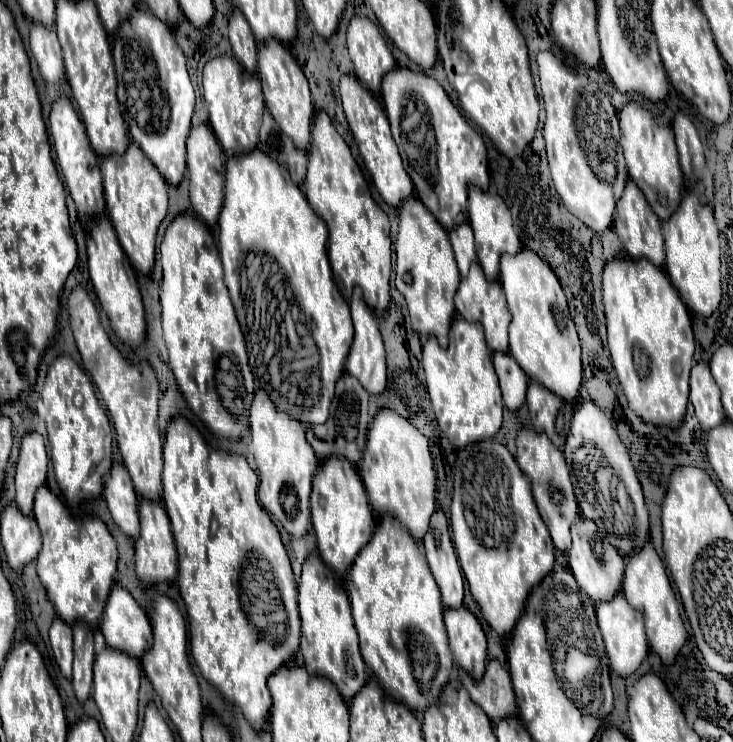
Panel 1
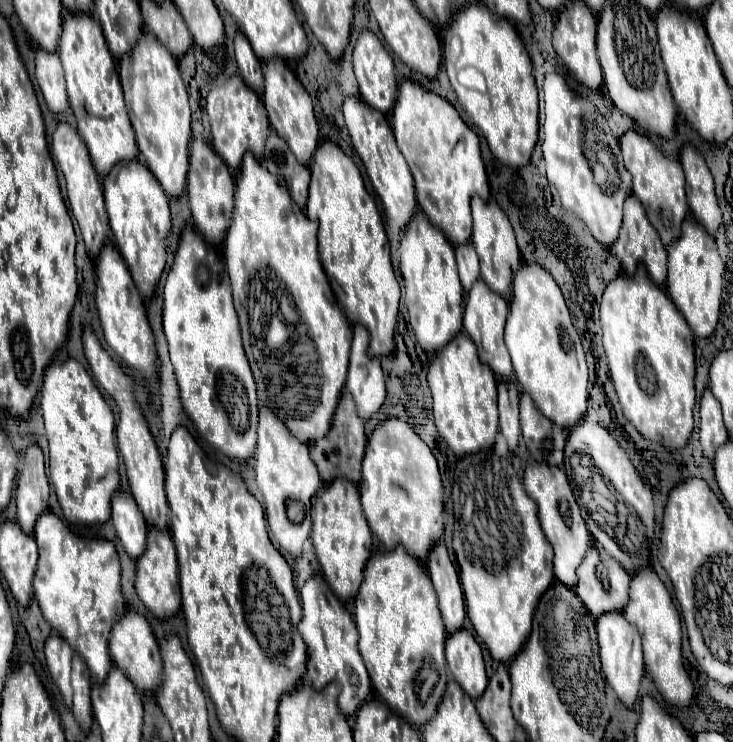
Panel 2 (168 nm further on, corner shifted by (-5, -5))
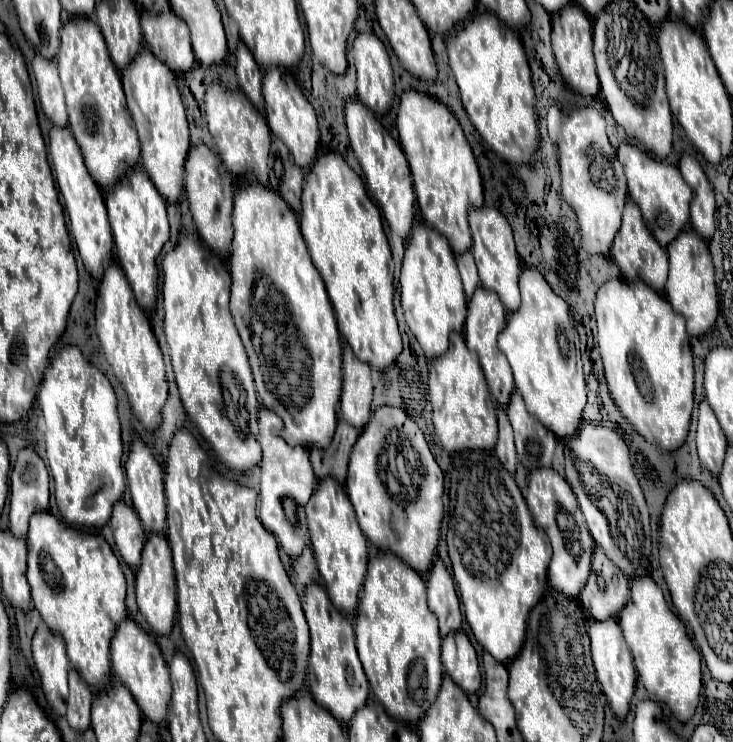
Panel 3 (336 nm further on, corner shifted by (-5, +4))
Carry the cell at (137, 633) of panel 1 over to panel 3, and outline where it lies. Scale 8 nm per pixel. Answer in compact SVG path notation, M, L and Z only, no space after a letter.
M125 618L111 640L111 666L113 674L123 680L123 684L131 690L133 698L139 702L141 712L145 718L153 722L165 722L167 718L167 706L171 702L171 682L169 682L169 668L163 660L161 648L155 640L149 638L149 634L133 620Z

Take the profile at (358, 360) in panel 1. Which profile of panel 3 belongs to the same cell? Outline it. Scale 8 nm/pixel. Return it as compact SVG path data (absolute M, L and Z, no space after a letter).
M349 344L343 348L343 394L341 394L341 414L355 428L363 428L371 418L373 382L371 366L355 360Z

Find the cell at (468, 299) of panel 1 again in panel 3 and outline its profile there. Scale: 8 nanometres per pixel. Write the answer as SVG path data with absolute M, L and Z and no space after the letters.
M479 286L479 290L475 290L475 294L469 300L467 320L465 320L465 342L467 342L467 348L477 352L481 368L483 368L487 384L489 384L489 390L491 390L493 398L503 406L509 402L509 398L511 398L511 394L515 390L515 380L513 380L513 372L511 372L511 366L507 362L507 356L497 346L497 336L505 326L505 316L507 316L507 312L505 312L499 296L495 292L491 292L491 290Z

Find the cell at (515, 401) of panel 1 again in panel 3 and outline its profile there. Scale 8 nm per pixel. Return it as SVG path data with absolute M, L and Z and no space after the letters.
M499 406L497 420L499 420L499 440L495 446L495 454L503 462L503 466L507 466L507 470L511 470L511 474L513 474L515 466L517 466L517 452L515 452L513 428L511 428L511 422L507 418L505 406Z

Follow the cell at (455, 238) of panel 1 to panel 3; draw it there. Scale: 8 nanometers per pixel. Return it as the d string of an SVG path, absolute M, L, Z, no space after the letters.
M471 252L459 254L457 256L457 266L459 266L459 272L461 272L465 294L467 294L467 298L471 298L473 290L479 286L479 274L477 274L477 266L475 266L473 254Z

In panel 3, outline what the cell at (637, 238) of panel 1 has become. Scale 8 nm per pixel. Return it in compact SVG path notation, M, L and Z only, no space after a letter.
M627 200L625 210L623 210L623 224L613 240L613 248L611 248L611 260L619 266L621 276L627 280L635 280L635 278L643 278L643 282L647 282L653 290L663 292L663 286L667 282L667 274L669 274L669 262L667 262L667 252L665 248L655 240L655 236L647 230L641 210L633 200Z

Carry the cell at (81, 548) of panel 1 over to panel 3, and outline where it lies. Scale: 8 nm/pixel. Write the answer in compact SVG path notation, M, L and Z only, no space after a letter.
M35 512L29 522L27 534L27 578L31 586L31 598L35 608L41 612L43 622L55 632L61 634L67 644L67 656L71 664L79 670L81 678L95 690L103 690L111 682L111 660L109 644L119 622L127 616L125 608L125 576L121 572L119 560L111 550L109 542L99 534L77 532L69 526L63 526L51 512Z

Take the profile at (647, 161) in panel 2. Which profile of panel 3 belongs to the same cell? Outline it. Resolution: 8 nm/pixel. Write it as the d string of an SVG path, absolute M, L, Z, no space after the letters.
M621 144L617 150L617 158L625 168L625 176L629 184L629 198L641 208L645 224L651 230L651 234L659 240L661 246L667 246L689 222L691 188L683 180L677 166L649 158L647 152L631 144Z

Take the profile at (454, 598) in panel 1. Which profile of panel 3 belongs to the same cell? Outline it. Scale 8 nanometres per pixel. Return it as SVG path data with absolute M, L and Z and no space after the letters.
M441 558L433 562L433 568L427 576L427 602L429 602L429 610L439 618L441 636L447 636L449 632L461 628L463 614L461 614L455 582Z

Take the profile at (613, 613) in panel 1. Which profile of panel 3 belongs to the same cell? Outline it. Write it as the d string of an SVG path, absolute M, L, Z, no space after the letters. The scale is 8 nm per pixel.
M609 618L605 622L593 620L589 626L589 636L591 636L591 656L593 656L593 664L595 664L595 672L597 672L597 680L613 708L613 712L617 714L619 720L625 718L625 714L629 712L629 702L633 698L635 692L635 684L637 684L637 674L635 674L635 664L631 658L631 650L623 638L621 626L617 622L617 618Z

